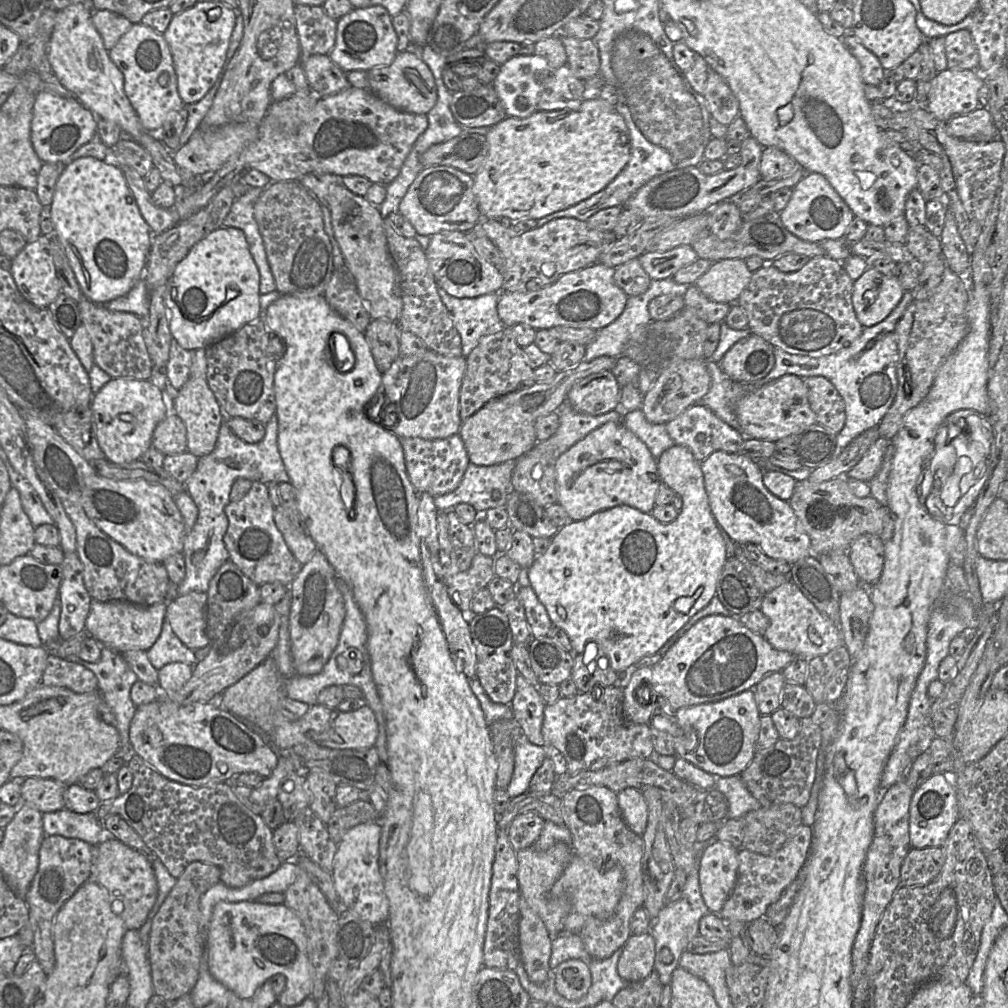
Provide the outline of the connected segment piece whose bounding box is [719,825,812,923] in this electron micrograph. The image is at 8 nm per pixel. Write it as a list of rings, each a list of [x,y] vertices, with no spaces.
[[[800,825],[792,837],[777,852],[762,855],[747,849],[738,849],[739,867],[736,883],[719,915],[725,922],[750,923],[763,918],[771,904],[776,902],[796,879],[804,866],[812,840],[812,829]]]

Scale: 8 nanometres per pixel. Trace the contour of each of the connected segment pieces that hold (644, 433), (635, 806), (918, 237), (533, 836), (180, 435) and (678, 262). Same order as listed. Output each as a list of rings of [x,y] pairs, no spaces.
[[[642,409],[624,414],[621,421],[646,444],[656,460],[665,450],[675,444],[674,440],[669,436],[665,424],[650,423],[645,418]]]
[[[625,788],[617,793],[618,807],[627,827],[642,836],[648,820],[648,806],[642,792],[636,788]]]
[[[925,225],[909,227],[904,245],[923,264],[942,257],[940,238],[933,236]]]
[[[527,811],[516,816],[508,827],[509,840],[517,852],[531,847],[539,838],[545,820],[534,811]]]
[[[170,411],[156,426],[152,445],[164,455],[179,454],[187,450],[187,428],[184,421],[174,411]]]
[[[680,245],[664,252],[645,252],[639,262],[652,280],[672,278],[681,268],[698,259],[691,245]]]

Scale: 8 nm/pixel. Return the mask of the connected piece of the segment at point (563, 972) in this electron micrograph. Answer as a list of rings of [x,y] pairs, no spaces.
[[[569,959],[555,968],[557,992],[570,1001],[583,998],[592,984],[588,961]]]

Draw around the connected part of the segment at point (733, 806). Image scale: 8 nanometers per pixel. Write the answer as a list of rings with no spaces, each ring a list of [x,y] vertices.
[[[740,775],[717,778],[715,788],[728,801],[728,818],[742,818],[746,813],[762,807],[748,791]]]

